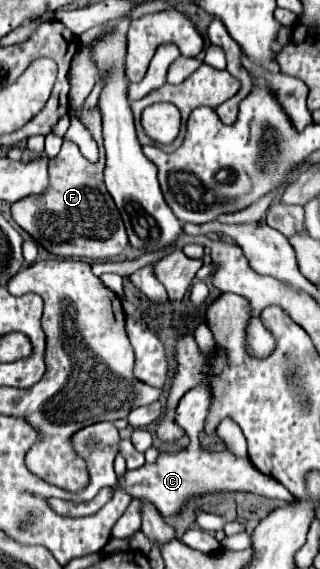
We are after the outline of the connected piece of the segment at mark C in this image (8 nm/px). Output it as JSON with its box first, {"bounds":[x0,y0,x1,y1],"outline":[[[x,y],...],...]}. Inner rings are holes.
{"bounds":[117,443,293,517],"outline":[[[191,443],[187,449],[177,453],[161,453],[153,465],[145,463],[135,471],[127,471],[123,477],[119,477],[117,487],[121,487],[131,497],[145,497],[165,517],[179,513],[185,499],[209,491],[251,491],[271,499],[283,499],[289,503],[293,501],[293,495],[279,481],[257,471],[249,459],[235,457],[225,447],[217,451],[201,449],[197,443]]]}

